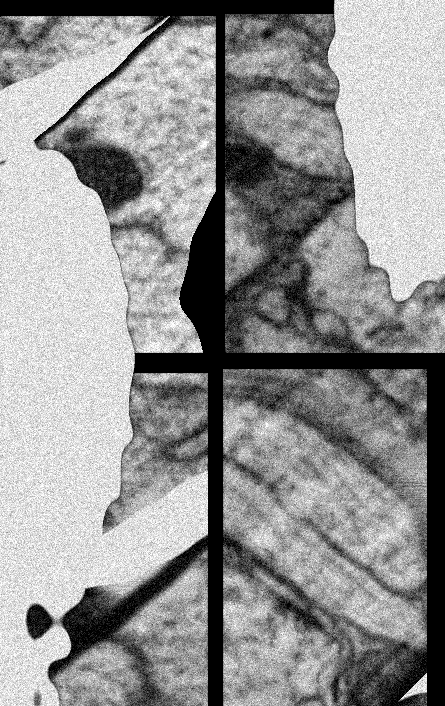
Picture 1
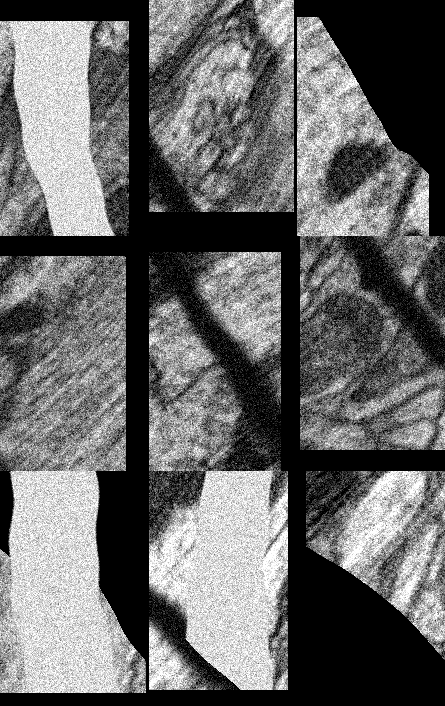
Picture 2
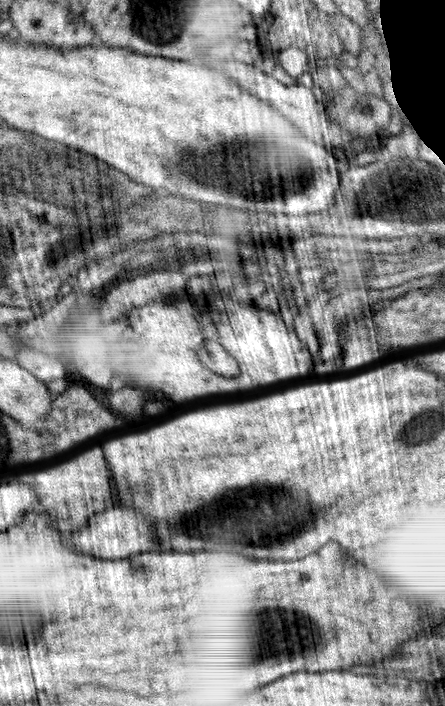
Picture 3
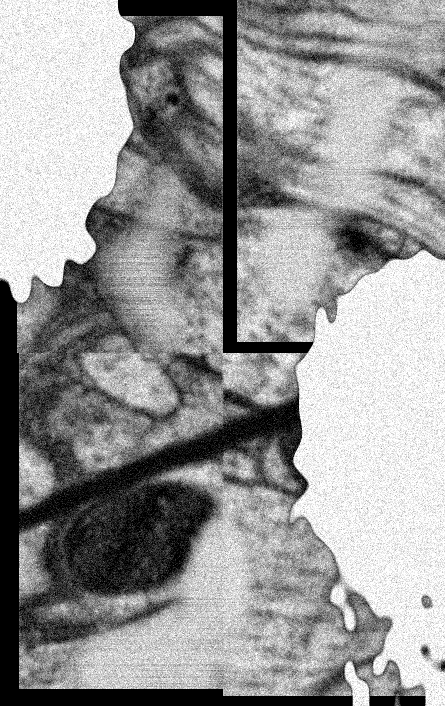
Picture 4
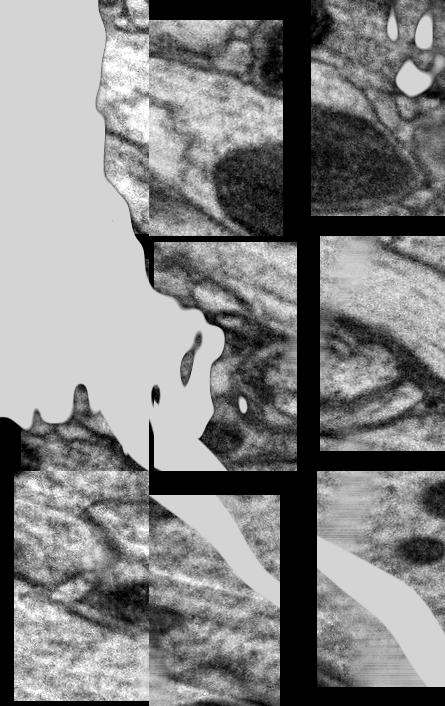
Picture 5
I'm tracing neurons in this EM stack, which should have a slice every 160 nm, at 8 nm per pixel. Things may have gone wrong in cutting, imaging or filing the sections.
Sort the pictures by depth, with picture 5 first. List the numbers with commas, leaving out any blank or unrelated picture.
5, 2, 3, 4, 1

